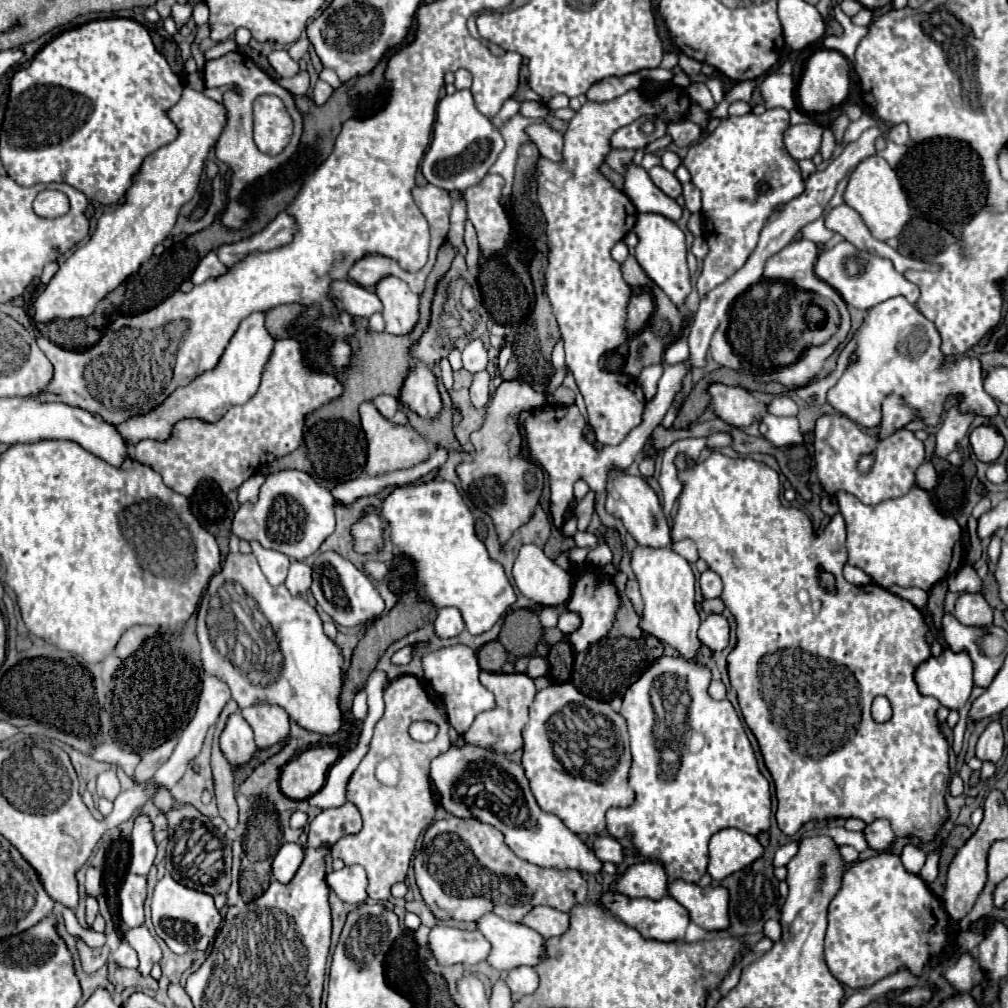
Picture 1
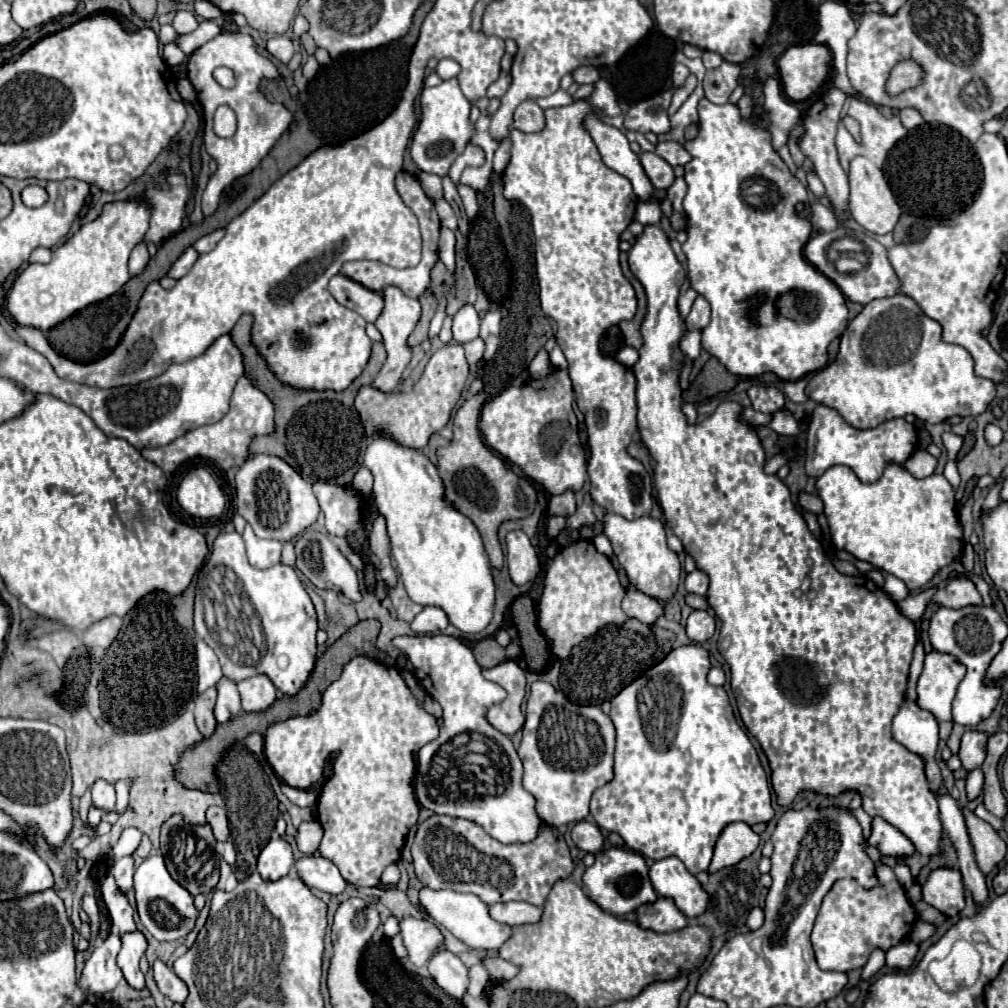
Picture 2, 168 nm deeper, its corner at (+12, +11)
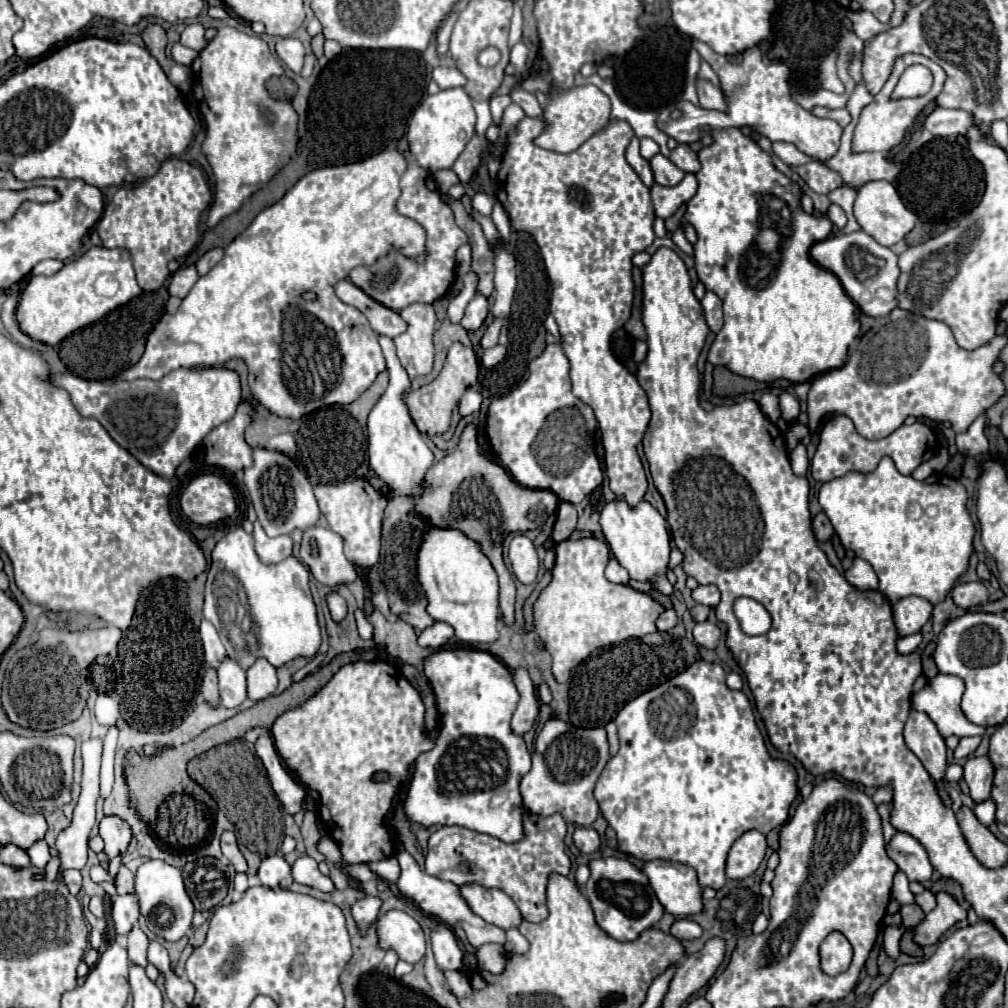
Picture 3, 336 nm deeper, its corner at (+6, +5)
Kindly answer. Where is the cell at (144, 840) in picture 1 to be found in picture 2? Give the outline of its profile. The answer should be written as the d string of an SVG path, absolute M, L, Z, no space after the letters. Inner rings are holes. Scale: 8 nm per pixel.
M126 856L118 862L114 862L112 866L112 876L116 880L116 888L118 892L128 894L132 890L132 876L134 876L134 862L132 856Z

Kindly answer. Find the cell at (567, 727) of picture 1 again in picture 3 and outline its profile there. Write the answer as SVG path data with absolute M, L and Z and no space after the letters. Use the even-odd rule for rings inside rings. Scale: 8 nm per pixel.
M550 716L536 736L532 768L520 780L520 794L526 810L538 816L560 814L570 824L592 826L598 816L594 784L610 758L610 744L604 728L578 728L558 716Z

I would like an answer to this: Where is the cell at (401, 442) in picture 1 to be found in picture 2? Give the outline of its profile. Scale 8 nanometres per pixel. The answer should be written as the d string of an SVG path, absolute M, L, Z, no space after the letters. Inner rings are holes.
M450 342L450 344L444 344L438 352L434 352L422 378L410 390L380 392L378 388L366 386L366 388L360 388L354 406L362 418L362 424L368 436L374 434L376 430L384 430L402 446L420 450L426 446L428 438L434 432L442 430L448 424L450 412L458 402L468 376L470 376L470 368L464 356L464 346Z

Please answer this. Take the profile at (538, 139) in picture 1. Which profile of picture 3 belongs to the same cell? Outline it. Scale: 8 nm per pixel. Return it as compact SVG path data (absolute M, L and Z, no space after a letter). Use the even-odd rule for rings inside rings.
M514 88L510 92L510 96L524 110L526 116L530 116L530 118L540 118L542 116L542 108L540 108L540 104L538 104L534 94L530 94L530 92L522 90L522 88Z

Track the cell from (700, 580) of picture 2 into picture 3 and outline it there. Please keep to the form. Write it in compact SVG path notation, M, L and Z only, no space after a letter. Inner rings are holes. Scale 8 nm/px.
M698 586L692 590L692 598L706 606L716 606L720 602L720 592L716 586Z

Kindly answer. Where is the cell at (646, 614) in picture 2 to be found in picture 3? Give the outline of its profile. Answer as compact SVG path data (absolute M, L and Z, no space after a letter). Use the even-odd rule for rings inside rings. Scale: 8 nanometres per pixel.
M664 610L664 612L658 616L658 620L656 620L656 628L658 628L660 632L668 632L676 622L678 622L676 612L674 612L674 610Z

